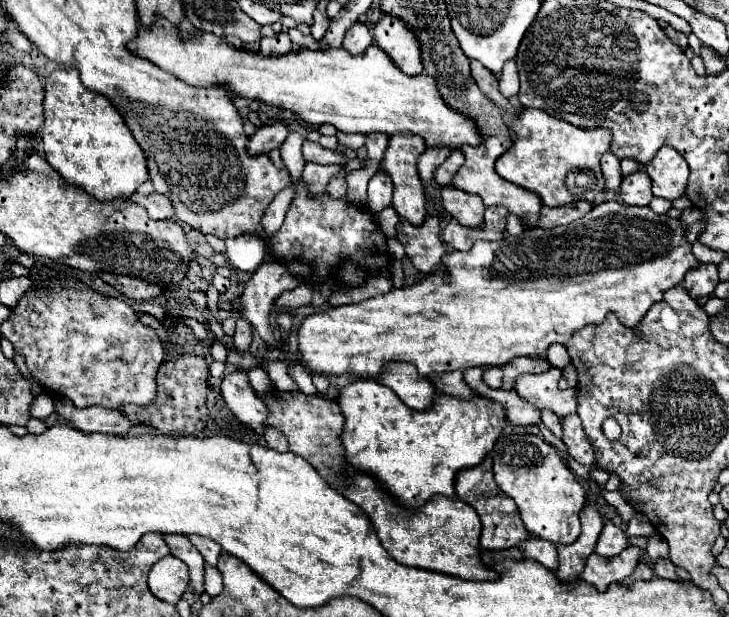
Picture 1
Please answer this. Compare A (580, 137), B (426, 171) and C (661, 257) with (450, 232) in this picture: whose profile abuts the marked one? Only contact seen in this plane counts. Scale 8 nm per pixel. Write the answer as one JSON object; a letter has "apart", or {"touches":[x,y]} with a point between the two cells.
{"A":"apart","B":"apart","C":{"touches":[463,250]}}

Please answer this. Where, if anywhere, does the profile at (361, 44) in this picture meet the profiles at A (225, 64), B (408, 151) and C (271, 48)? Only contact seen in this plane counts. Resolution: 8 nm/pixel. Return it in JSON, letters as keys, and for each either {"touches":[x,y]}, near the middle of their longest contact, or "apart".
{"A":{"touches":[356,54]},"B":"apart","C":"apart"}

